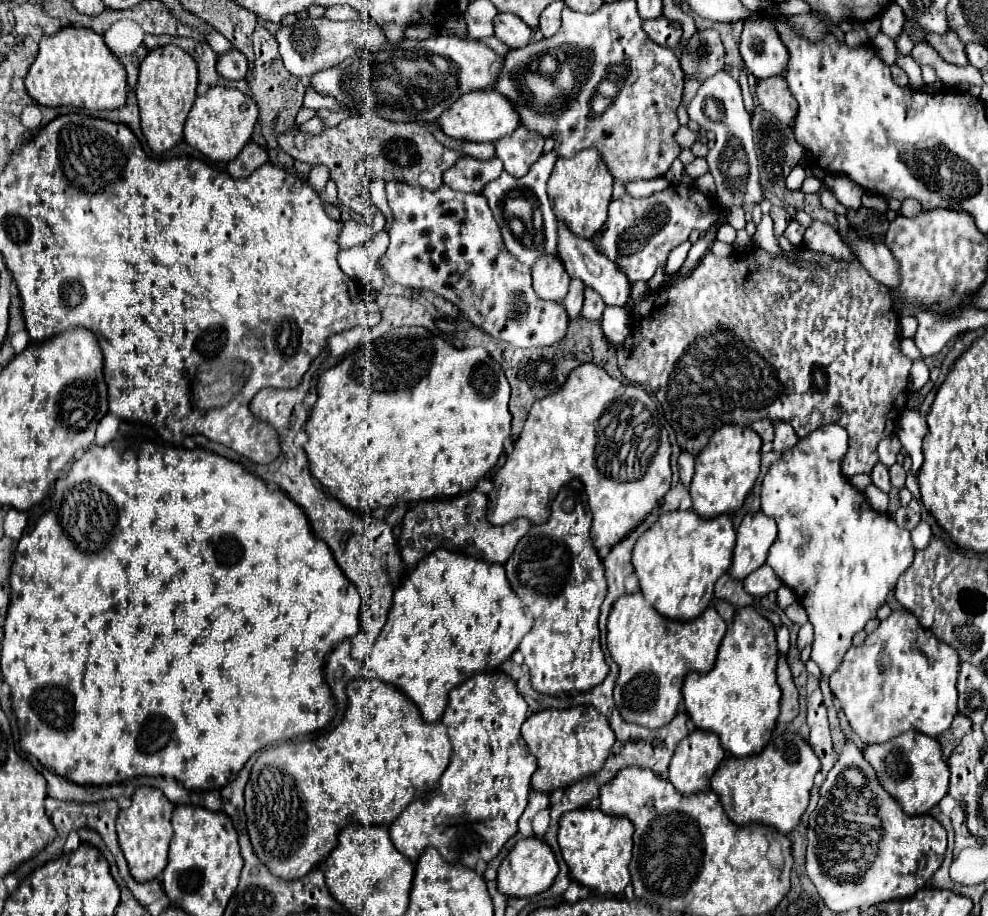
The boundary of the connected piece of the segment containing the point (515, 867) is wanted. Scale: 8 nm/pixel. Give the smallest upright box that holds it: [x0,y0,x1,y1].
[498,837,558,897]

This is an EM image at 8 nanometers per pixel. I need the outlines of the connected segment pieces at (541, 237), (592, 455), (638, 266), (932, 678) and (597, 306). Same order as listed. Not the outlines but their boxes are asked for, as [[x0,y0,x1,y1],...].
[[482,151,558,265],[486,363,672,551],[592,183,724,281],[830,609,960,743],[582,287,604,321]]

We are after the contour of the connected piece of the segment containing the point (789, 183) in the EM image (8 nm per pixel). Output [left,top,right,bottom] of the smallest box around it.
[786,165,806,191]

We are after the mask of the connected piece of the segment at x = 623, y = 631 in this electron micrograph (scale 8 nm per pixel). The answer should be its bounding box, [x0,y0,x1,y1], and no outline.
[608,593,726,729]

